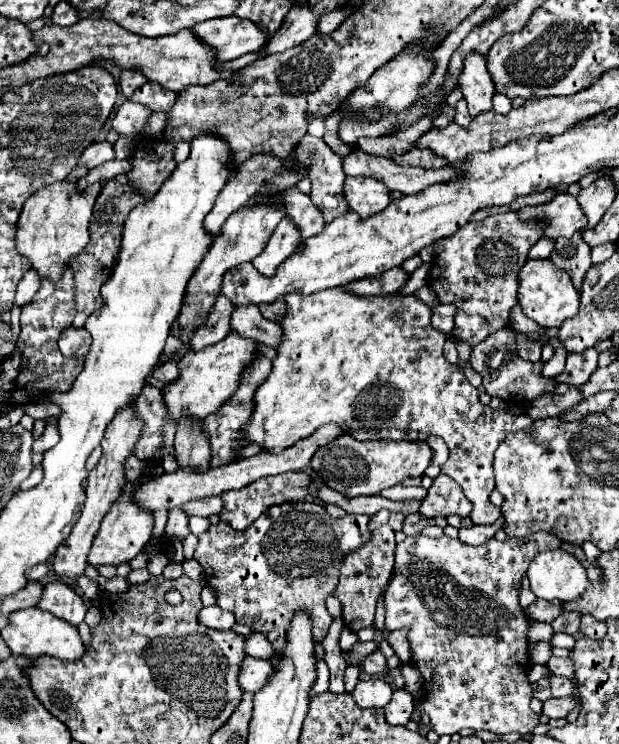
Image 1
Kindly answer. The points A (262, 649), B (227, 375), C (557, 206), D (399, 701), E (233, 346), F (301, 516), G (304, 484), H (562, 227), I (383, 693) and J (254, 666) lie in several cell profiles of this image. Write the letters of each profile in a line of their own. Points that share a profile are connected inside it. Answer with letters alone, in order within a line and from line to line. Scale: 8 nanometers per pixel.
A
B E
C H
D
F
G
I
J

